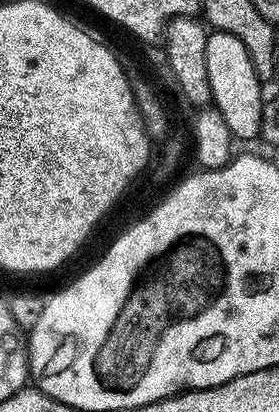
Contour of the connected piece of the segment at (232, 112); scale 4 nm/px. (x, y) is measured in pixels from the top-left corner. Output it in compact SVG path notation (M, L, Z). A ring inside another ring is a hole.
M213 31L207 39L207 79L211 79L212 104L223 115L227 127L238 142L260 138L260 119L263 96L259 70L253 65L249 48L240 37Z

